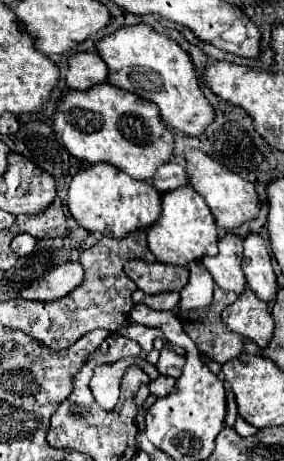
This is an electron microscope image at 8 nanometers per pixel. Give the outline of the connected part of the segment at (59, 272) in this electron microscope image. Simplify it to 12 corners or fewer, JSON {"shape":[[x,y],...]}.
{"shape":[[67,262],[19,292],[25,300],[51,302],[75,290],[83,266]]}

